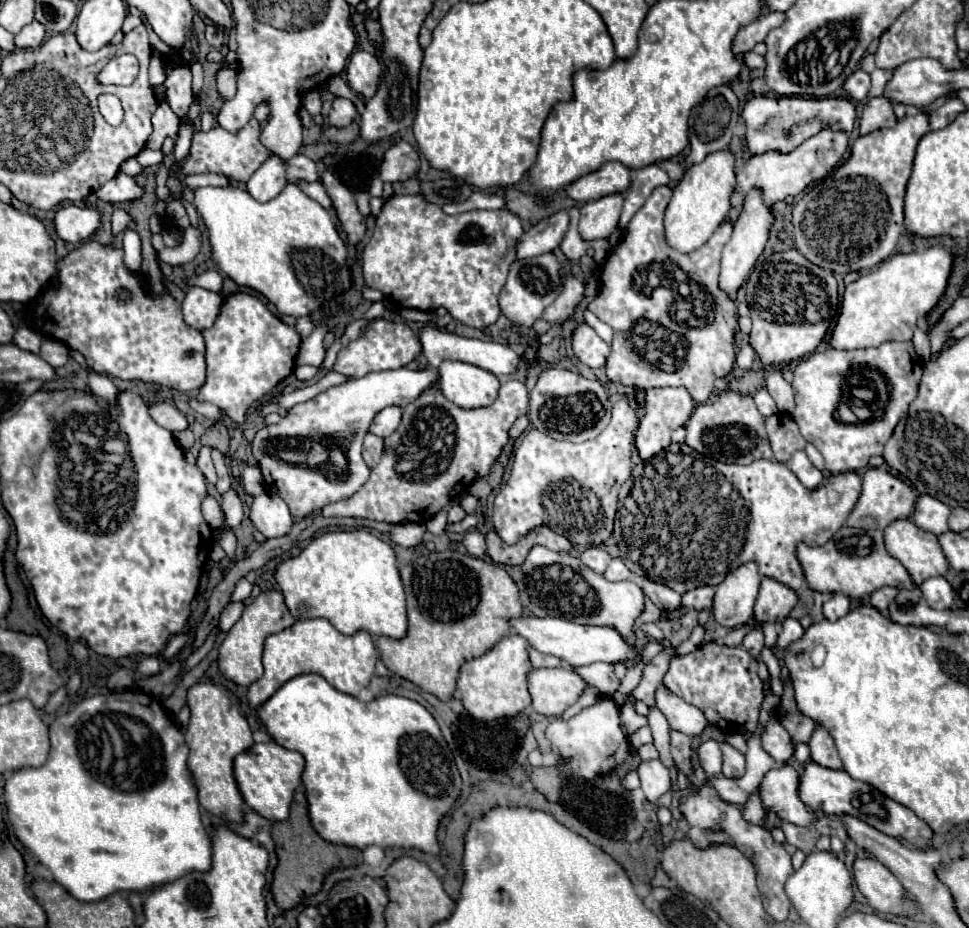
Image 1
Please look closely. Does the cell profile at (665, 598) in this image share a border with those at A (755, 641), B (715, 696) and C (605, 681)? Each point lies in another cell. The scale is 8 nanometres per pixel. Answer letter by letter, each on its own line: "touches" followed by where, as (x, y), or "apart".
A: apart
B: apart
C: apart

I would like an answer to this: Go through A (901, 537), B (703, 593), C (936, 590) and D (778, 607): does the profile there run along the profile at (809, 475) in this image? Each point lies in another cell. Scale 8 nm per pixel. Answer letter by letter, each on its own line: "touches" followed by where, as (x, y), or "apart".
A: apart
B: apart
C: apart
D: apart

